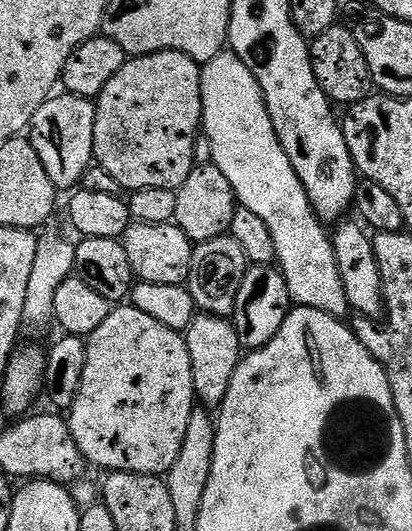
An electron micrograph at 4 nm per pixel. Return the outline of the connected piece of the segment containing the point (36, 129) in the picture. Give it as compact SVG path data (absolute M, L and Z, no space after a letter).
M51 96L34 112L28 126L28 140L48 173L48 179L52 179L55 190L73 190L92 165L94 105L85 97L58 96Z

